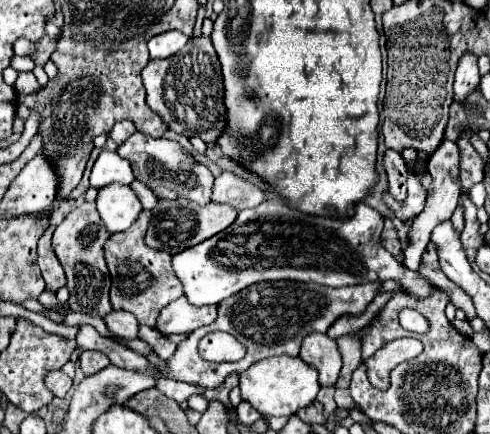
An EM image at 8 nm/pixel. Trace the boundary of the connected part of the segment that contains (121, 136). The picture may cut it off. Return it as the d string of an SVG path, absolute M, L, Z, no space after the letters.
M120 121L120 123L116 123L114 129L110 131L110 139L112 139L116 145L122 145L134 131L136 131L136 127L134 127L130 121Z

